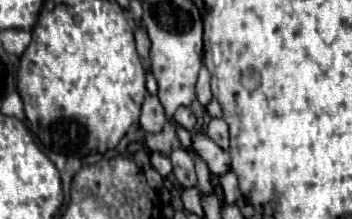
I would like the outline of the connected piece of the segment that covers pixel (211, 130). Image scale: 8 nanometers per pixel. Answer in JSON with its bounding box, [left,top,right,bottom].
[206,119,229,149]

